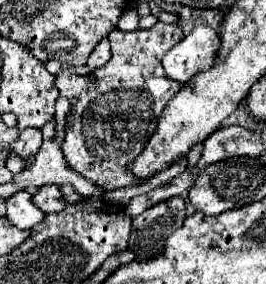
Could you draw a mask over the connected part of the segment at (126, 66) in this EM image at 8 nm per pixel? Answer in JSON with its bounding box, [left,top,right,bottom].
[56,22,184,190]

